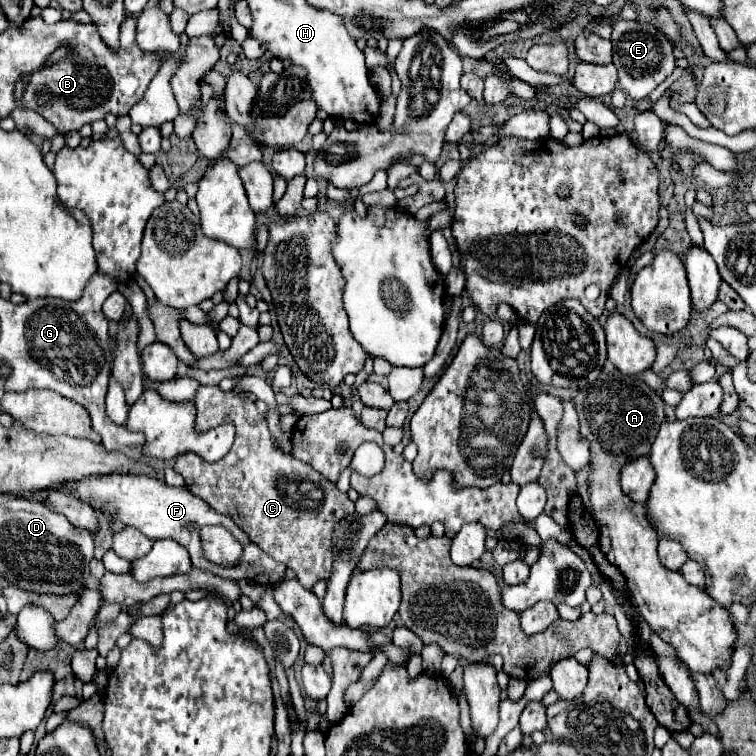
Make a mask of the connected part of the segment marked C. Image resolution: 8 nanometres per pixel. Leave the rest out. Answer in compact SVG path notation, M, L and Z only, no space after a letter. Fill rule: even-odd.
M199 386L195 392L195 406L197 406L197 430L205 432L213 426L231 422L237 428L237 436L231 450L217 462L207 462L197 454L185 454L175 458L173 466L185 478L185 486L195 496L211 504L217 512L233 518L233 522L247 534L249 542L259 546L267 556L285 562L289 570L297 574L297 580L305 588L313 588L313 584L321 578L327 580L333 568L333 552L331 552L333 526L349 512L355 512L355 504L349 500L349 496L345 492L339 492L333 482L325 480L325 476L309 468L309 464L277 450L275 446L271 446L271 442L265 442L265 438L271 438L271 434L267 430L265 416L257 412L255 402L243 400L237 392L223 392L219 386Z

